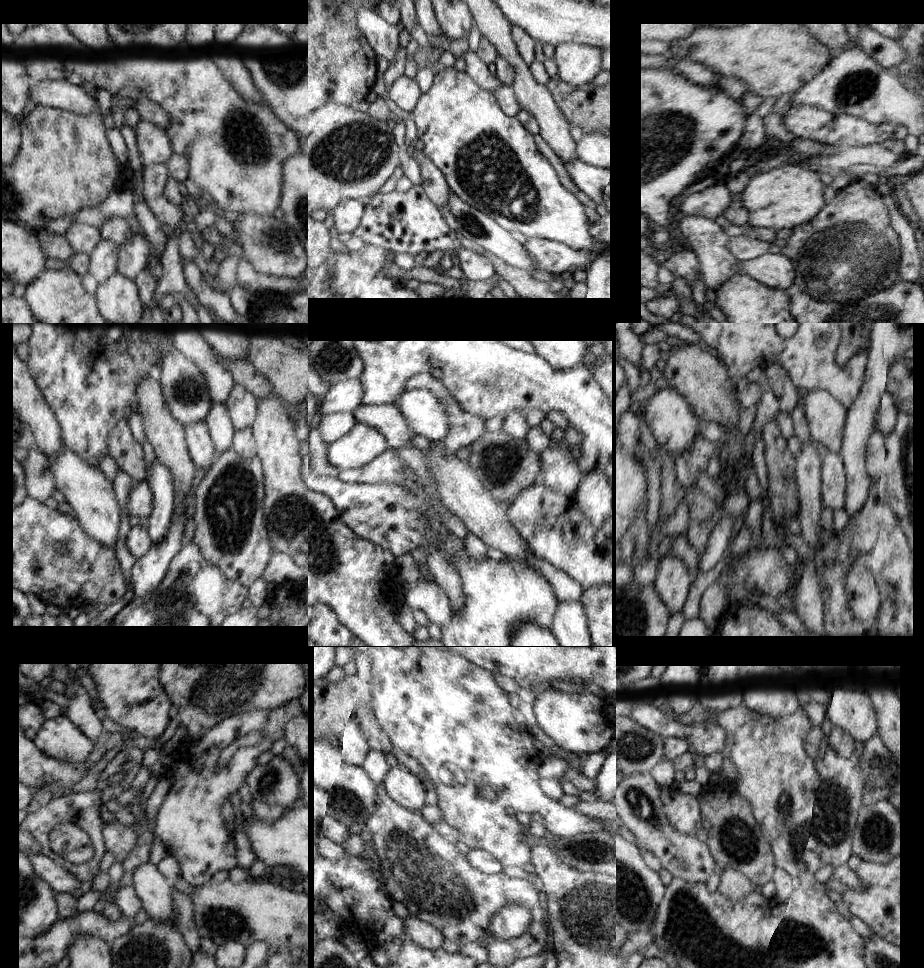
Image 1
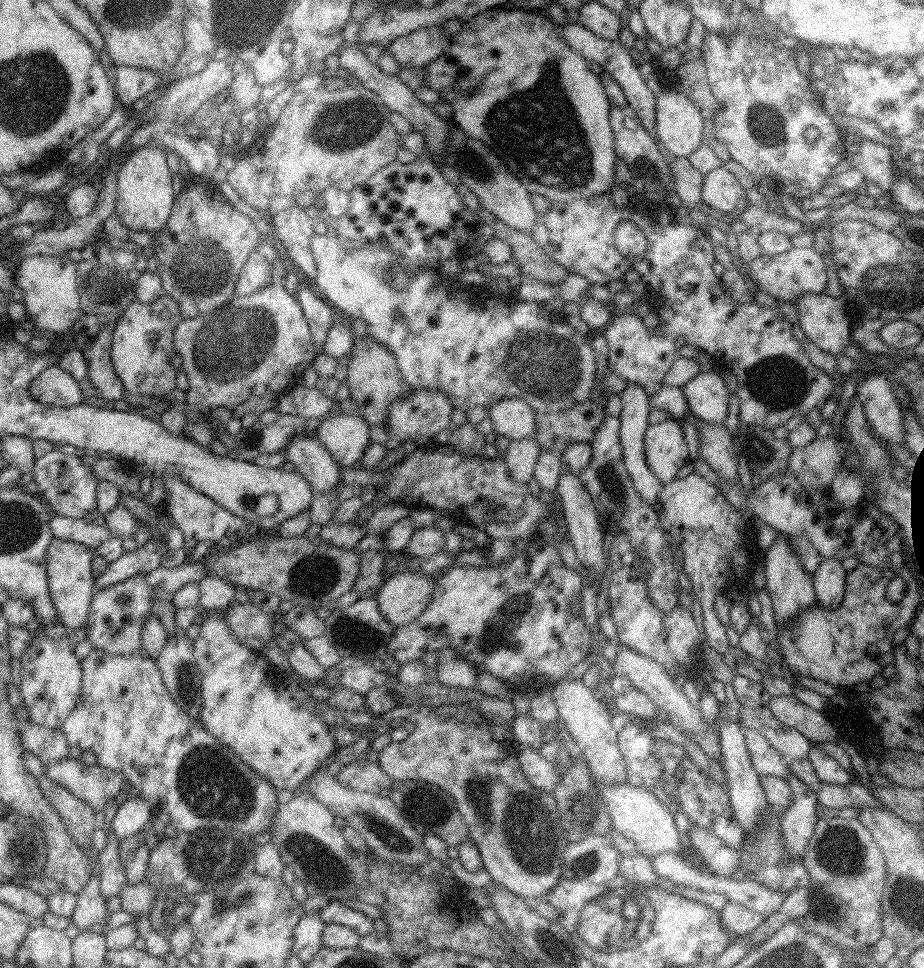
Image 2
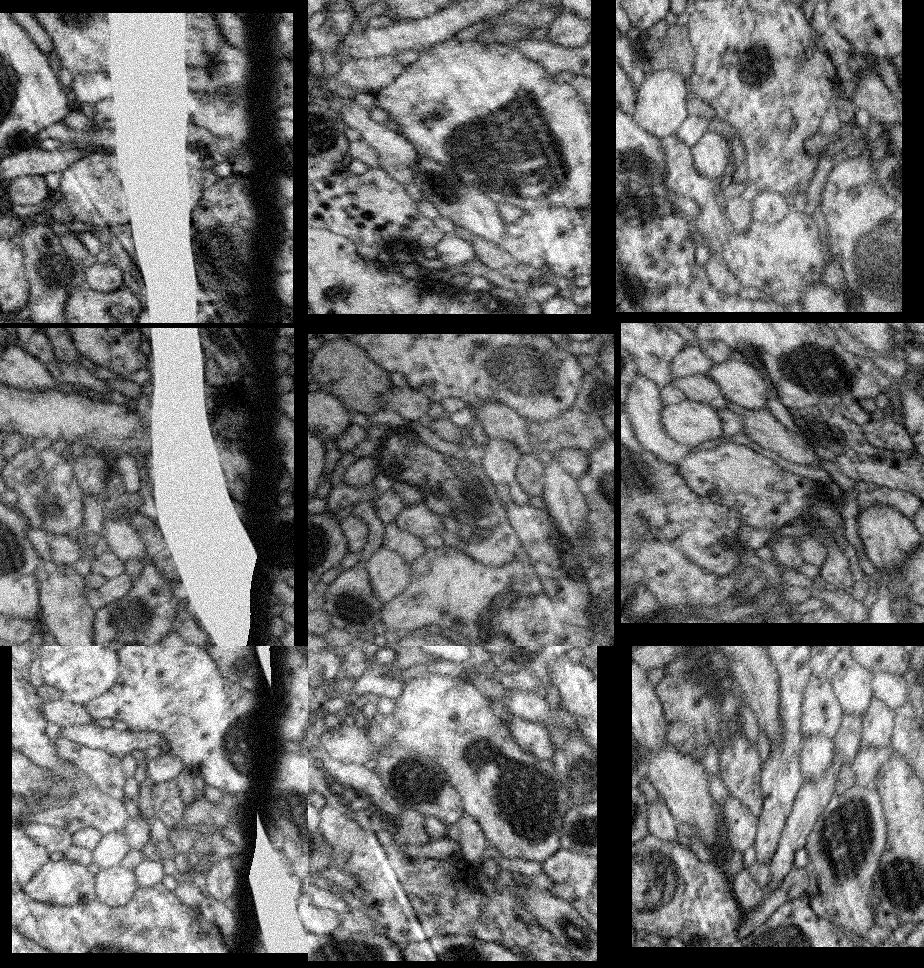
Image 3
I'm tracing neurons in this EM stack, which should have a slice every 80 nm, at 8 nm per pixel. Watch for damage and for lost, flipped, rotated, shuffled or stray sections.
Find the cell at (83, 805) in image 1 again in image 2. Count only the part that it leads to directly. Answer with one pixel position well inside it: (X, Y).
(70, 485)

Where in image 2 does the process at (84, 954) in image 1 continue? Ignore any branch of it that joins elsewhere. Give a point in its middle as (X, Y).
(72, 585)

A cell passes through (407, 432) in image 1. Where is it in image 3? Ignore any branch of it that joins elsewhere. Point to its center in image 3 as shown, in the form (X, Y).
(699, 389)

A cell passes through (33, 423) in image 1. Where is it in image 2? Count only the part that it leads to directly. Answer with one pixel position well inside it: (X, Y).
(585, 721)

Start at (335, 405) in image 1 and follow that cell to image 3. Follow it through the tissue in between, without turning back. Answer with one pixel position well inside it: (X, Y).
(693, 361)

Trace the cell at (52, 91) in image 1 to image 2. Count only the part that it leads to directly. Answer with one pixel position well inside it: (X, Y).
(97, 787)

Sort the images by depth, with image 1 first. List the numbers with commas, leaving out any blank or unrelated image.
1, 3, 2

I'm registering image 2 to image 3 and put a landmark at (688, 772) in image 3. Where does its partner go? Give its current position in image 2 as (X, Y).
(656, 817)

